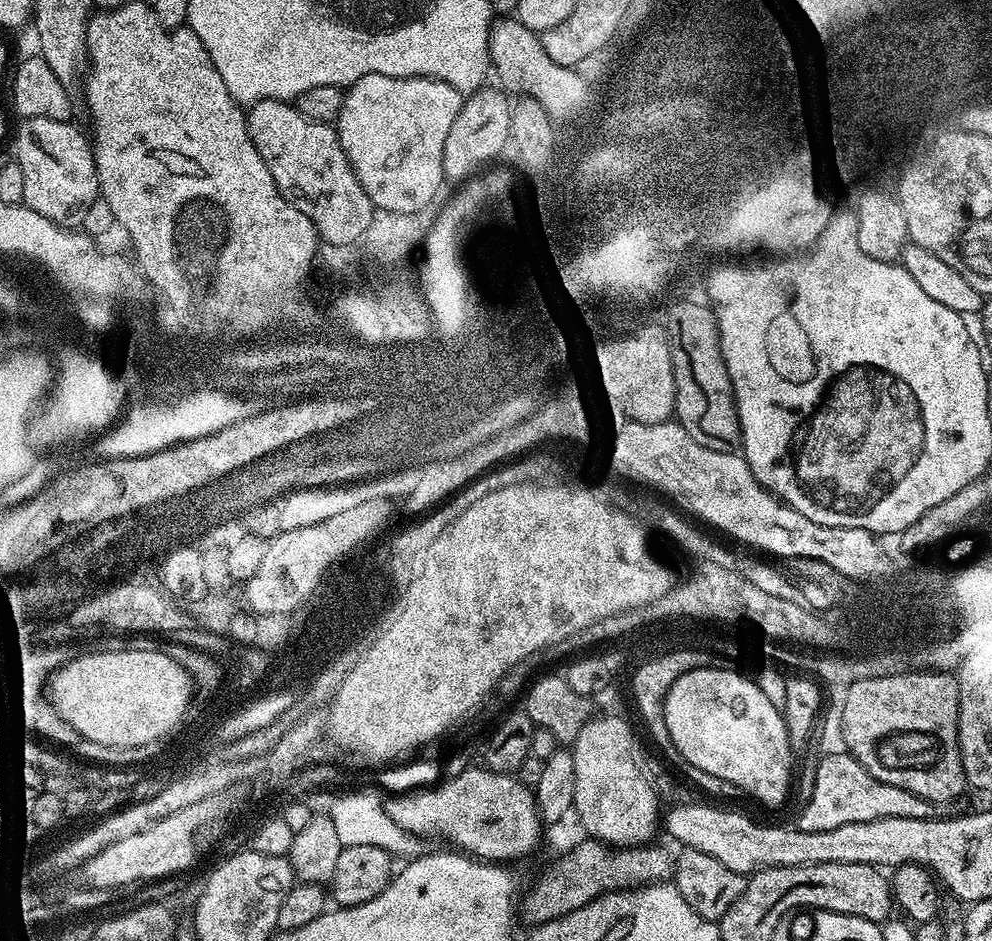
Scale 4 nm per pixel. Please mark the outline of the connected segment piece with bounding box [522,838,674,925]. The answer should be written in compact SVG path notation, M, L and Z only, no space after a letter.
M587 838L580 846L563 853L531 890L522 910L533 925L557 920L607 892L627 892L646 888L649 884L662 884L674 876L674 856L664 848L652 848L651 843L622 848L605 844L602 840Z

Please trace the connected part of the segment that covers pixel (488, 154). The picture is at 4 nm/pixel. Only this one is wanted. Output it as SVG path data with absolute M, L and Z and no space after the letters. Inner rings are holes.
M481 89L479 92L471 93L460 108L458 118L450 128L443 147L443 172L447 181L454 184L461 183L474 176L483 169L490 160L496 160L505 145L505 134L509 128L511 116L511 103L506 102L507 95L499 89Z

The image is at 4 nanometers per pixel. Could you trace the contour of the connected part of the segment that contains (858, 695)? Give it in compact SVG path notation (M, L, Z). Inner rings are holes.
M944 670L915 671L899 673L894 677L870 678L856 681L847 686L844 709L840 712L840 728L844 731L843 747L855 760L868 752L872 746L872 724L894 726L894 722L904 724L904 728L932 728L942 736L946 744L958 742L958 686L955 675L948 676Z

